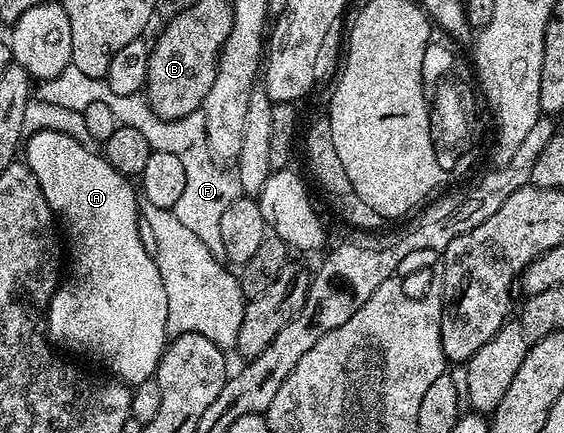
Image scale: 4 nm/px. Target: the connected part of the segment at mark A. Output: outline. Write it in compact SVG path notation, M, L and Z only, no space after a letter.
M55 131L34 133L23 145L24 164L39 179L39 187L54 214L70 225L67 257L73 262L70 265L68 262L67 276L49 301L47 333L54 342L57 340L77 353L106 361L108 372L132 387L150 380L161 362L167 344L167 291L139 224L138 190L134 186L132 189L126 177L108 165L100 152L93 151L90 146L75 143L75 139Z

